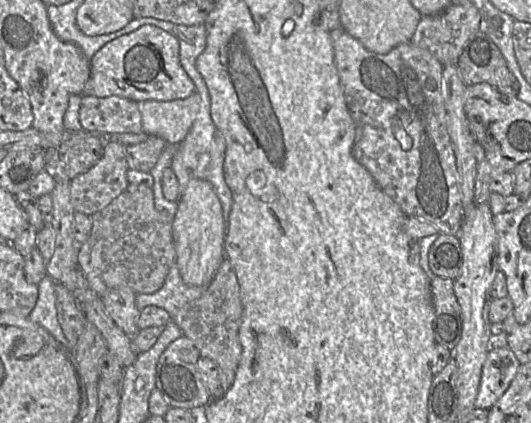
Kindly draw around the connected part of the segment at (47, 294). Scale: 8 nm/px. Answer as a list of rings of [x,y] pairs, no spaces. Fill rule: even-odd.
[[[48,275],[38,284],[38,298],[29,320],[46,329],[57,341],[69,349],[69,343],[57,319],[55,281]]]

